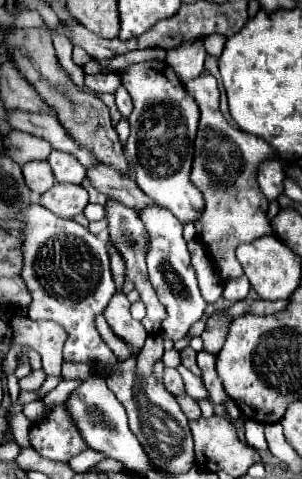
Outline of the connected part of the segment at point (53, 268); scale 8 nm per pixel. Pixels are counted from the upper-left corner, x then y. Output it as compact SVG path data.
M30 203L22 211L24 229L20 231L22 241L22 279L30 289L32 303L28 307L30 319L56 321L68 333L64 343L64 357L70 363L88 363L94 373L110 371L118 361L106 347L100 333L96 331L94 317L104 311L112 293L114 281L110 275L110 259L106 241L92 235L86 227L72 219L60 219L40 203Z

